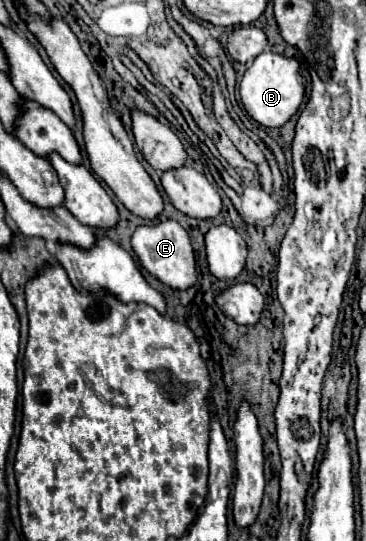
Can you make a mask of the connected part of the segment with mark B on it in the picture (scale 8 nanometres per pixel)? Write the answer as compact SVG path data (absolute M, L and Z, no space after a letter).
M261 52L253 64L247 68L239 82L241 90L241 102L247 110L247 114L267 126L267 128L277 128L283 126L303 104L305 98L305 80L299 72L299 62L295 58L287 58L283 54L275 52Z

